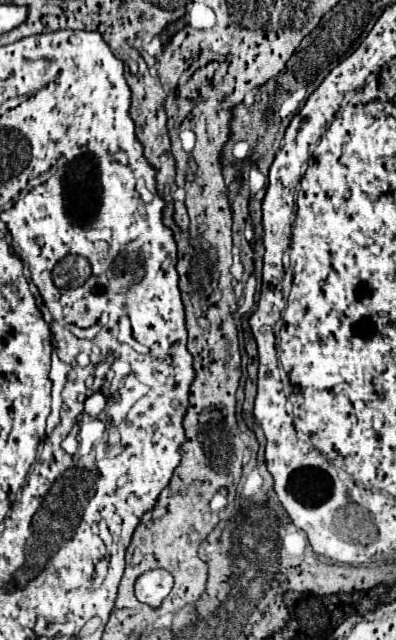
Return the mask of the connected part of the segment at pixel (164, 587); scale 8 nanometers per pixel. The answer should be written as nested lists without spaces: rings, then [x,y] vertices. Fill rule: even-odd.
[[[154,569],[144,573],[138,581],[136,581],[136,597],[150,605],[150,607],[160,607],[162,599],[170,593],[172,589],[172,575],[164,569]]]

